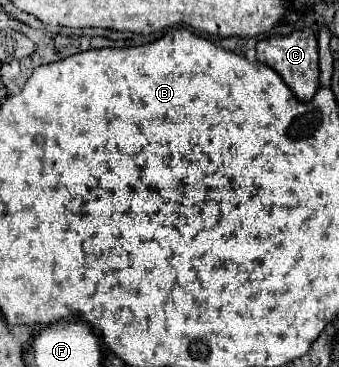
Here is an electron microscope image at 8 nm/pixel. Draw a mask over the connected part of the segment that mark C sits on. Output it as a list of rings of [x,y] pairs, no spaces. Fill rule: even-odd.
[[[313,29],[293,31],[291,35],[271,35],[257,43],[257,59],[269,67],[273,67],[281,79],[295,91],[297,99],[309,101],[313,99],[319,87],[319,55],[317,55],[317,33]]]

